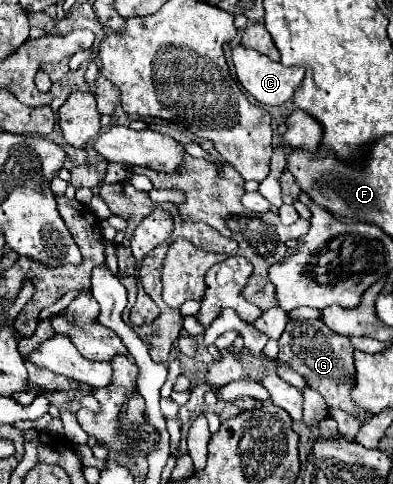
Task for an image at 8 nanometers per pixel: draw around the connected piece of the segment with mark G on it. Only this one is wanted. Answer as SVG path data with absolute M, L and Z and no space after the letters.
M292 319L288 321L282 337L278 339L280 353L278 363L292 367L296 373L300 373L312 389L316 389L328 403L328 407L340 407L352 415L356 415L360 421L364 421L368 415L358 409L350 399L350 389L354 385L354 347L348 337L332 333L322 319Z

